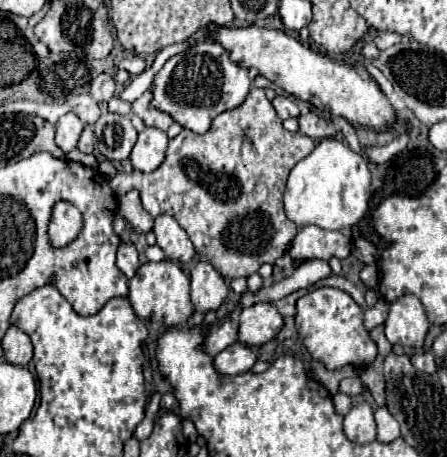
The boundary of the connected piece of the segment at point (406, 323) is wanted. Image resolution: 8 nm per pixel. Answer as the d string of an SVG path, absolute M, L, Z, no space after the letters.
M403 296L391 302L385 320L385 336L391 344L421 348L429 330L429 320L417 296Z

